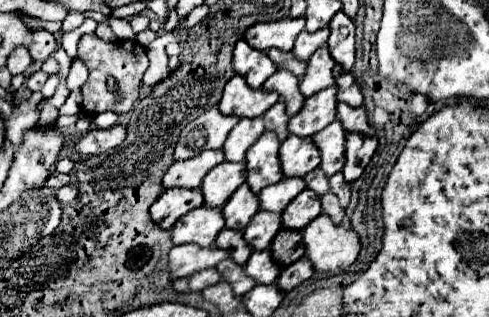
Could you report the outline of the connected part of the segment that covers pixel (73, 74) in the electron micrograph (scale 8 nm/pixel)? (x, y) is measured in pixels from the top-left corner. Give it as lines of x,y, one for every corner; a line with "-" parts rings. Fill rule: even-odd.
75,59
73,65
71,65
71,71
67,75
67,87
69,87
69,91
79,89
83,85
83,81
87,79
87,75
89,75
89,71
83,67
83,63
79,59

